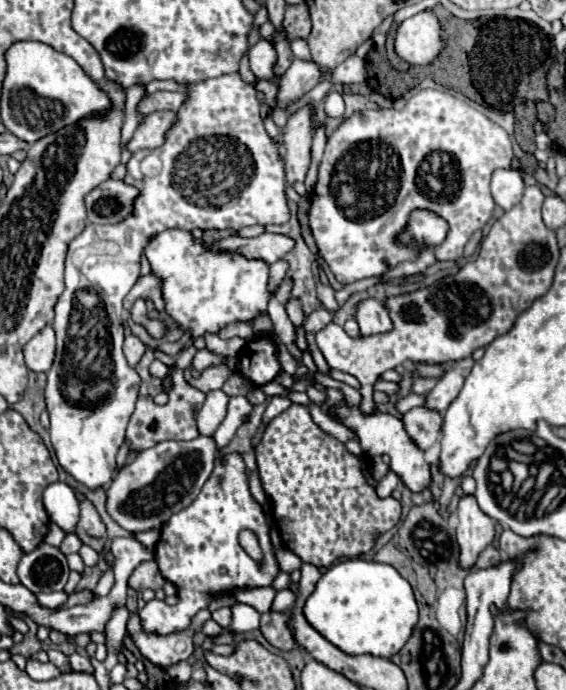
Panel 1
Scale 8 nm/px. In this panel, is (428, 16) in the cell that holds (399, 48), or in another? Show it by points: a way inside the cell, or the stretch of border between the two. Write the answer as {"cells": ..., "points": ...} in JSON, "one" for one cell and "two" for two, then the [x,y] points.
{"cells":"one","points":[[418,36]]}

